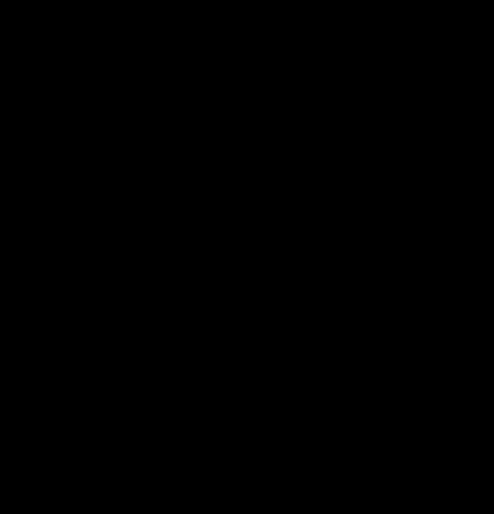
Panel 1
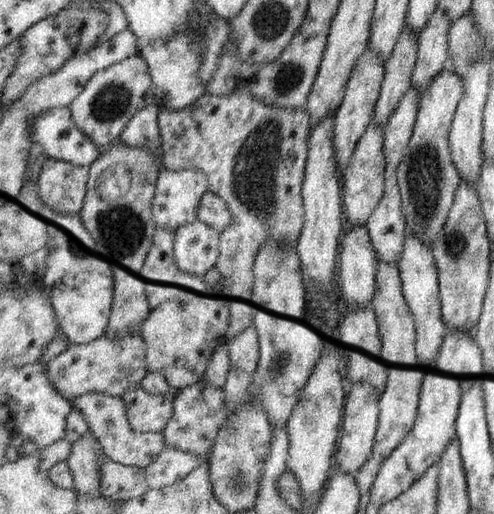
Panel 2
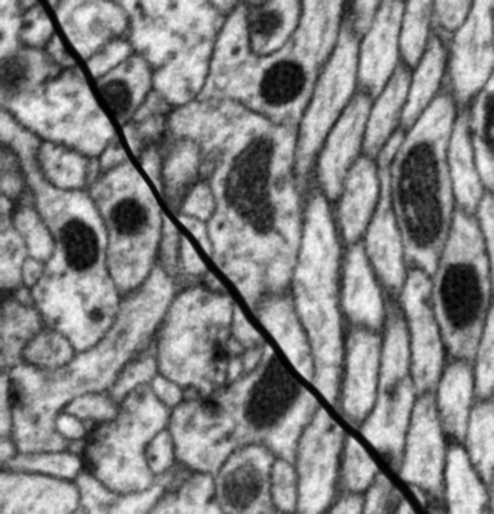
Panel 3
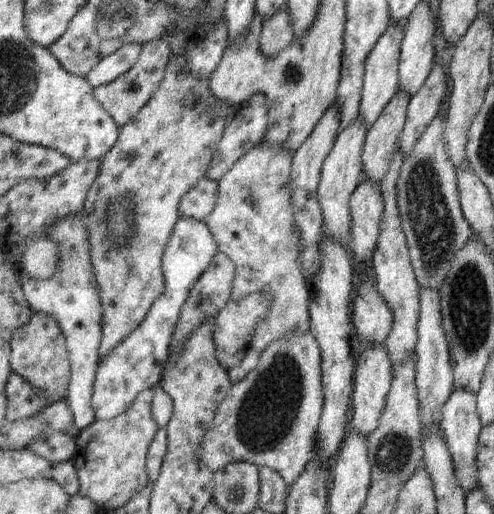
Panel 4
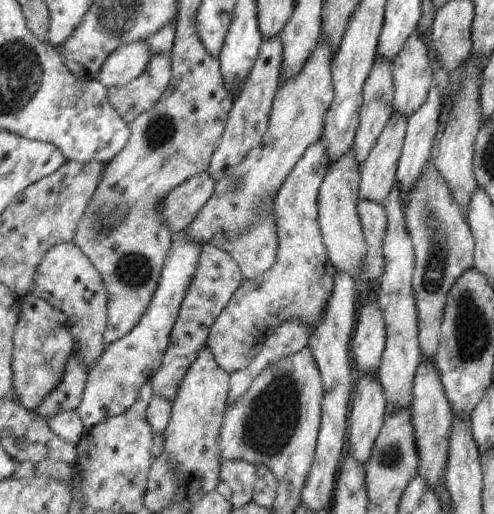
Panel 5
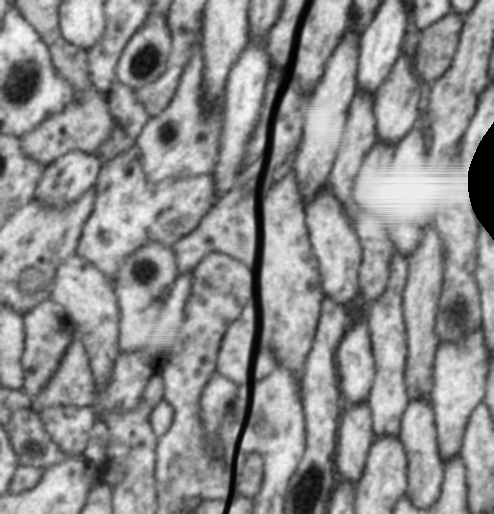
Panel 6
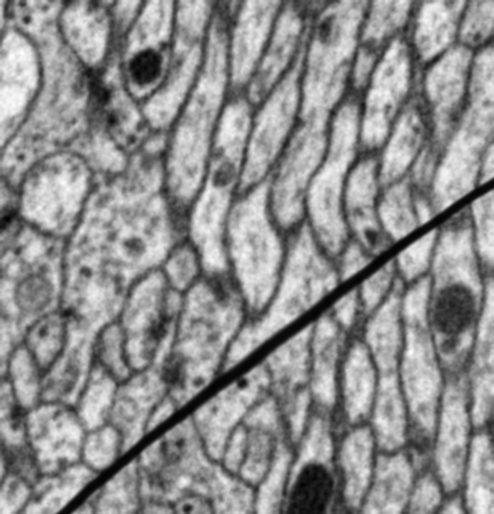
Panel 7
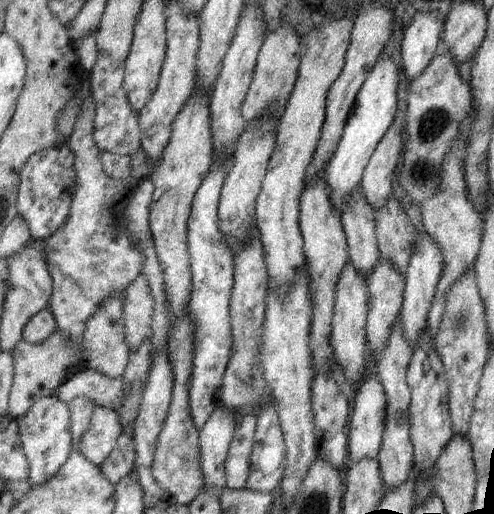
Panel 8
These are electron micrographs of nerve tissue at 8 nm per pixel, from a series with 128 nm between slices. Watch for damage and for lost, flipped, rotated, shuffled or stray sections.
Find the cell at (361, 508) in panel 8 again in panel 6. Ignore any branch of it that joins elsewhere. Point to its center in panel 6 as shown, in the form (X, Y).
(357, 437)

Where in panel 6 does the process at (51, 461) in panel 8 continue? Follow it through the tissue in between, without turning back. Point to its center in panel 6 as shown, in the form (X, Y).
(69, 427)

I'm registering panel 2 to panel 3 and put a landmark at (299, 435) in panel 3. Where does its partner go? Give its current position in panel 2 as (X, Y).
(295, 431)

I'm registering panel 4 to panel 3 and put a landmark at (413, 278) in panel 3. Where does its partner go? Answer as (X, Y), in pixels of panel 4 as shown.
(420, 273)

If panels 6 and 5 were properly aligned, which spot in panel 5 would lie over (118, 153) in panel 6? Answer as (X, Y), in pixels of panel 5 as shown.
(108, 151)

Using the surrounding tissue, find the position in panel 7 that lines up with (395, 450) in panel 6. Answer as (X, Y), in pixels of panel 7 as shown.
(399, 444)

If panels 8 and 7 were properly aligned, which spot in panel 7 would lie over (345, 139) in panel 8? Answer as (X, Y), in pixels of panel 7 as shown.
(350, 146)

